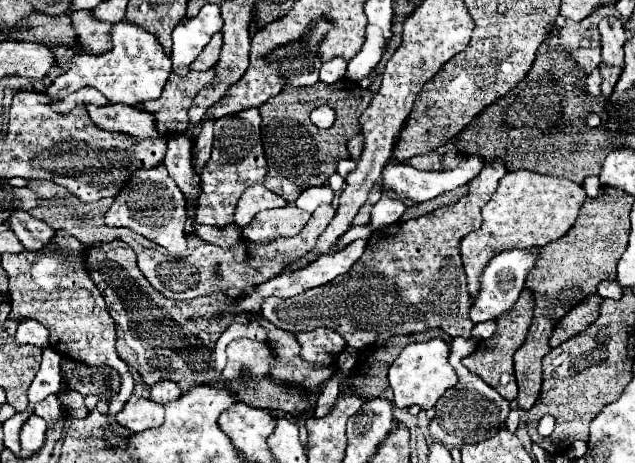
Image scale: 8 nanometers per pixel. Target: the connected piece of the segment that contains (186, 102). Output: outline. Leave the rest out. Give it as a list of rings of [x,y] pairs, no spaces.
[[[214,68],[208,72],[190,72],[184,78],[172,72],[160,100],[148,100],[148,104],[138,104],[138,108],[156,116],[162,136],[172,138],[176,134],[184,134],[188,128],[188,108],[192,106],[196,92],[200,92],[212,76],[216,76]]]

